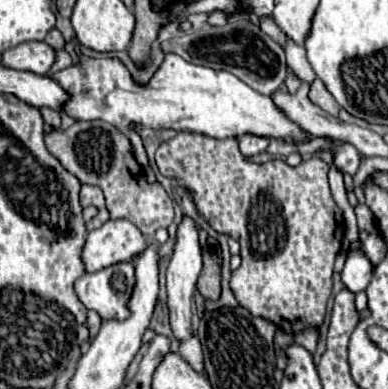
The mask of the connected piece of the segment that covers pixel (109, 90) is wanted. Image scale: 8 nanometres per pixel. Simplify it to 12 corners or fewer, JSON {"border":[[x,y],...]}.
{"border":[[166,54],[148,84],[118,58],[54,72],[76,120],[210,138],[306,140],[270,96]]}

